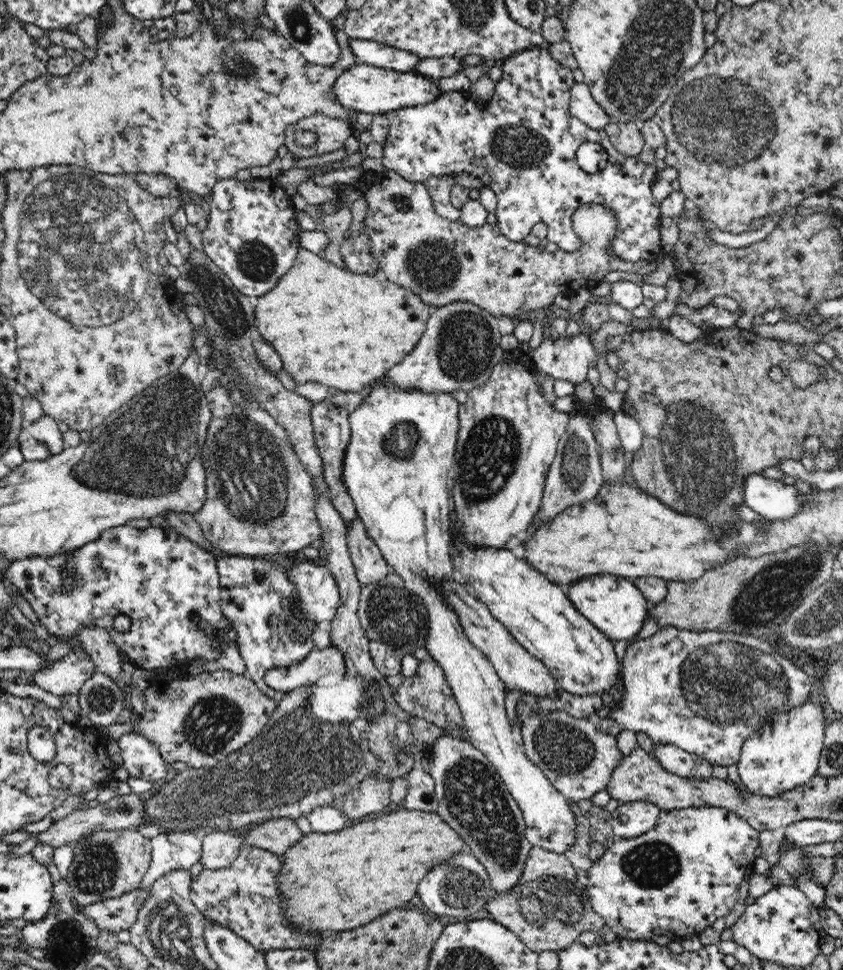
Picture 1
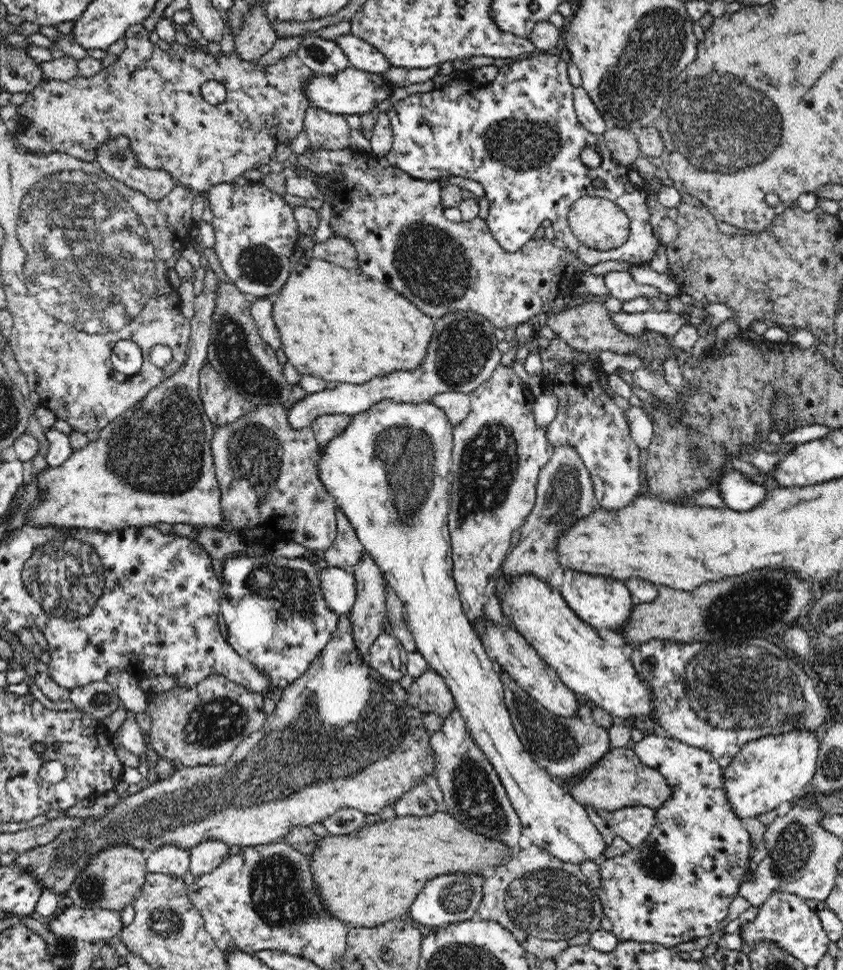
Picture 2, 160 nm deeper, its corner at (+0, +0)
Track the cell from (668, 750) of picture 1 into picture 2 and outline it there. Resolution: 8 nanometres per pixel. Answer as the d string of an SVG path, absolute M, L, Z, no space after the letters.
M655 732L638 735L632 749L642 764L658 770L666 778L671 796L655 809L655 824L644 844L599 865L601 889L597 890L597 895L604 915L613 922L612 933L618 942L636 941L676 948L679 944L718 931L718 924L726 918L744 874L749 872L750 833L745 823L730 809L722 781L723 768L707 750Z

